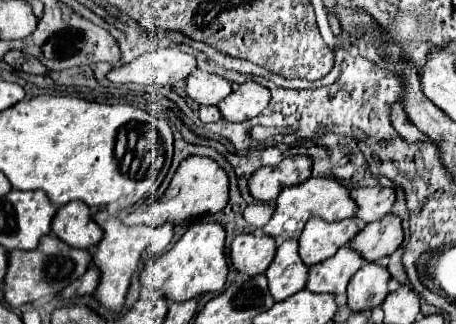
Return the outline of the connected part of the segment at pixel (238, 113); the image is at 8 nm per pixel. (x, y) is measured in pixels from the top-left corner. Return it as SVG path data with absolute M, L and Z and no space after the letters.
M244 82L218 102L218 110L222 114L222 120L226 122L244 122L258 116L268 102L270 92L264 86L256 82Z

